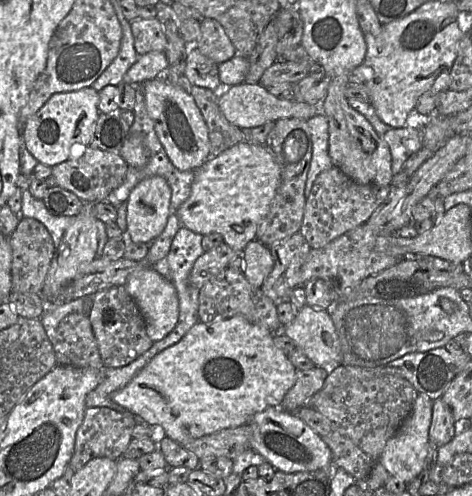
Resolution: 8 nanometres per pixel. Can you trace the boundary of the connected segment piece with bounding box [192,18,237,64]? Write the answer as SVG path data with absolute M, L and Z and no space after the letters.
M211 18L203 19L200 35L192 46L196 46L204 56L216 64L221 64L237 54L222 25Z

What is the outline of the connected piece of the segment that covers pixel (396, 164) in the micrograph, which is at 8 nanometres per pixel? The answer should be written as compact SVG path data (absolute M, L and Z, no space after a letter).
M404 126L391 128L382 139L388 145L391 153L391 171L397 175L405 161L422 148L422 133L417 128Z

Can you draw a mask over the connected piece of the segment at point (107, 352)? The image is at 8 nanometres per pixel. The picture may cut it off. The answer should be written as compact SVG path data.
M114 285L86 297L92 299L88 317L105 368L126 366L152 346L143 315L124 285Z

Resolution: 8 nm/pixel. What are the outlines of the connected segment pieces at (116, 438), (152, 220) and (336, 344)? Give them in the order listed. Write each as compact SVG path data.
M86 407L83 422L76 432L74 451L69 464L74 470L79 470L93 458L120 459L132 439L136 423L134 415L129 411L119 412L108 407Z
M162 176L140 181L127 199L127 231L134 243L151 243L171 215L171 188Z
M306 304L281 331L315 366L330 373L342 365L339 337L328 311Z

